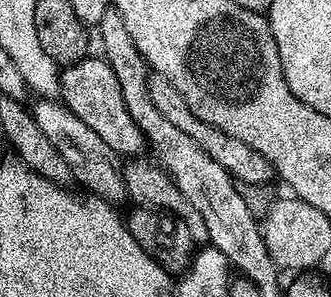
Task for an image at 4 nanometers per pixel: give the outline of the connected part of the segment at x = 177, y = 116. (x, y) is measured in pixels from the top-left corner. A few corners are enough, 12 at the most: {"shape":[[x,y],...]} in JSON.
{"shape":[[150,75],[159,114],[242,184],[267,184],[273,167],[247,142],[195,118],[183,94]]}

